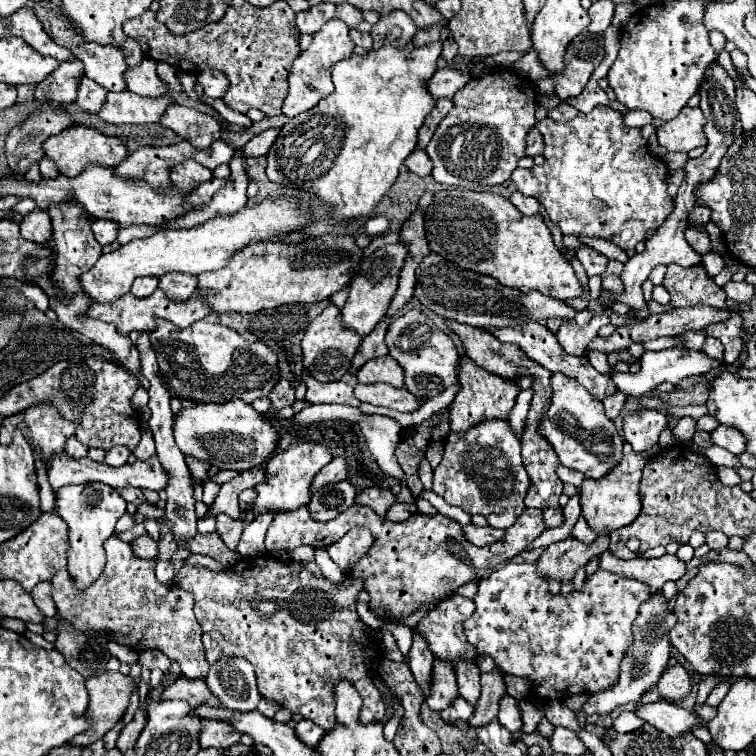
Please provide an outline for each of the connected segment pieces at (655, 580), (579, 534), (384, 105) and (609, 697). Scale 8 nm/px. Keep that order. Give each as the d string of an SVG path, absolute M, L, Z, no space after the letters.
M609 551L599 555L599 567L611 573L621 573L625 577L635 577L647 581L653 591L659 591L667 581L677 581L685 575L687 567L677 555L663 555L659 559L631 559L623 561Z
M581 515L577 520L571 532L572 536L579 539L583 543L592 543L597 535L588 526L585 518Z
M399 27L393 29L383 47L381 49L371 49L369 53L365 55L351 55L349 59L343 59L339 61L335 67L333 67L333 83L335 83L335 91L331 95L327 95L325 99L321 99L321 103L317 107L313 107L311 111L305 111L293 119L289 119L275 145L271 147L271 151L267 153L267 177L279 185L313 185L313 193L317 197L321 197L323 201L327 201L331 207L333 207L333 217L337 223L349 219L349 217L357 217L357 215L369 215L373 211L373 207L381 201L381 197L387 193L387 189L391 187L391 183L395 183L397 175L399 175L399 167L403 165L403 161L415 151L417 147L417 133L419 133L419 127L423 125L425 117L429 115L429 111L433 109L435 105L435 99L431 97L431 93L427 91L427 79L431 79L431 75L437 71L437 59L441 55L441 49L443 45L439 41L435 43L429 43L425 47L413 47L413 49L407 49L407 47L397 47L397 39L399 39Z
M653 593L647 601L643 601L643 607L639 607L639 615L633 627L633 641L621 661L619 683L609 691L591 695L589 701L583 705L583 711L611 715L611 711L615 711L617 707L627 703L637 703L649 689L653 689L657 685L657 679L667 669L667 661L671 657L671 641L669 641L671 627L675 627L675 613L671 613L667 597L663 593Z

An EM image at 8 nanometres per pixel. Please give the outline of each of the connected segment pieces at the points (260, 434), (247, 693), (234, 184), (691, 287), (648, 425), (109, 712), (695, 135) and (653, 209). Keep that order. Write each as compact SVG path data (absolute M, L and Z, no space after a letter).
M239 399L223 405L193 403L191 407L183 407L183 411L175 417L173 433L175 443L183 453L189 453L219 469L235 471L265 465L279 443L279 433L271 419L267 419L263 413L257 413L251 405Z
M221 657L205 677L209 691L231 711L253 711L261 699L251 663L243 657Z
M237 149L237 153L233 155L233 159L229 161L229 169L231 169L231 177L227 179L225 187L221 187L211 203L203 209L193 209L189 211L187 215L171 221L169 225L165 227L173 227L173 229L187 229L187 227L195 227L195 225L201 225L217 215L231 215L235 211L239 211L239 207L245 207L247 205L247 183L249 183L249 177L247 177L247 169L245 169L245 159L243 159L243 151Z
M667 265L663 287L671 293L671 307L689 307L703 303L709 307L727 309L725 291L713 283L703 265Z
M637 409L629 411L623 419L623 433L625 441L631 443L633 451L649 451L657 439L659 433L667 427L667 415L655 409Z
M105 671L103 675L87 679L89 691L87 715L91 719L91 729L75 735L75 739L71 739L71 745L87 747L103 739L103 735L109 729L113 729L125 715L133 693L133 685L135 685L133 679L119 671Z
M685 107L675 119L665 121L657 127L659 145L667 151L691 151L695 147L703 147L707 137L703 133L705 117L699 107Z
M597 105L591 113L579 113L573 121L557 123L543 119L535 123L535 129L543 135L545 163L531 169L521 169L511 175L517 191L535 197L549 213L551 221L561 227L563 235L589 235L615 243L623 251L635 249L645 239L645 233L661 227L661 223L673 211L673 199L667 195L667 167L661 159L655 159L647 151L647 141L639 129L623 125L621 113L605 105Z

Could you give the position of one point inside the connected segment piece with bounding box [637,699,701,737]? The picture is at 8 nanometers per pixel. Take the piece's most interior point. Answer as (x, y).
(666, 716)

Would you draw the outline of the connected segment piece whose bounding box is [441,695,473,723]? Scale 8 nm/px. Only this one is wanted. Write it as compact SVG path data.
M459 695L459 697L455 697L455 703L453 703L451 707L447 707L447 711L441 711L441 717L443 717L447 723L451 723L451 721L455 721L455 719L467 721L467 719L471 717L471 713L473 713L473 707Z

